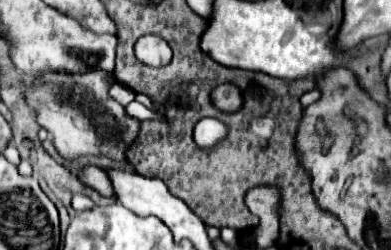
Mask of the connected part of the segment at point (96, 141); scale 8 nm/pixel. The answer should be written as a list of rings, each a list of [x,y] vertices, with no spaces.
[[[107,72],[45,74],[41,84],[27,90],[27,102],[37,110],[37,122],[51,134],[57,152],[65,160],[79,156],[109,156],[127,162],[127,148],[139,136],[139,120],[127,116],[125,108],[109,96]]]

